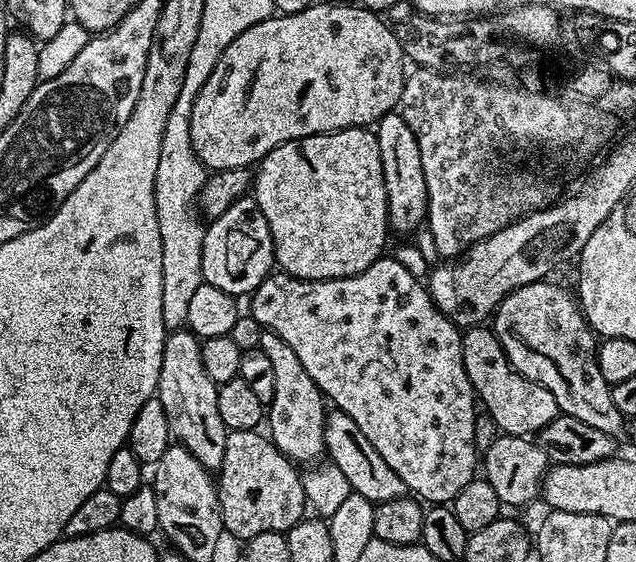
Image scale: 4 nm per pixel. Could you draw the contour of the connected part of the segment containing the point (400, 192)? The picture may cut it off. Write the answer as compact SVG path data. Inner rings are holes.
M400 112L385 114L375 123L375 133L379 144L379 156L383 160L383 180L387 188L389 224L394 231L409 234L417 225L426 221L429 212L427 180L423 176L423 160L419 156L419 144L415 132L407 128Z

